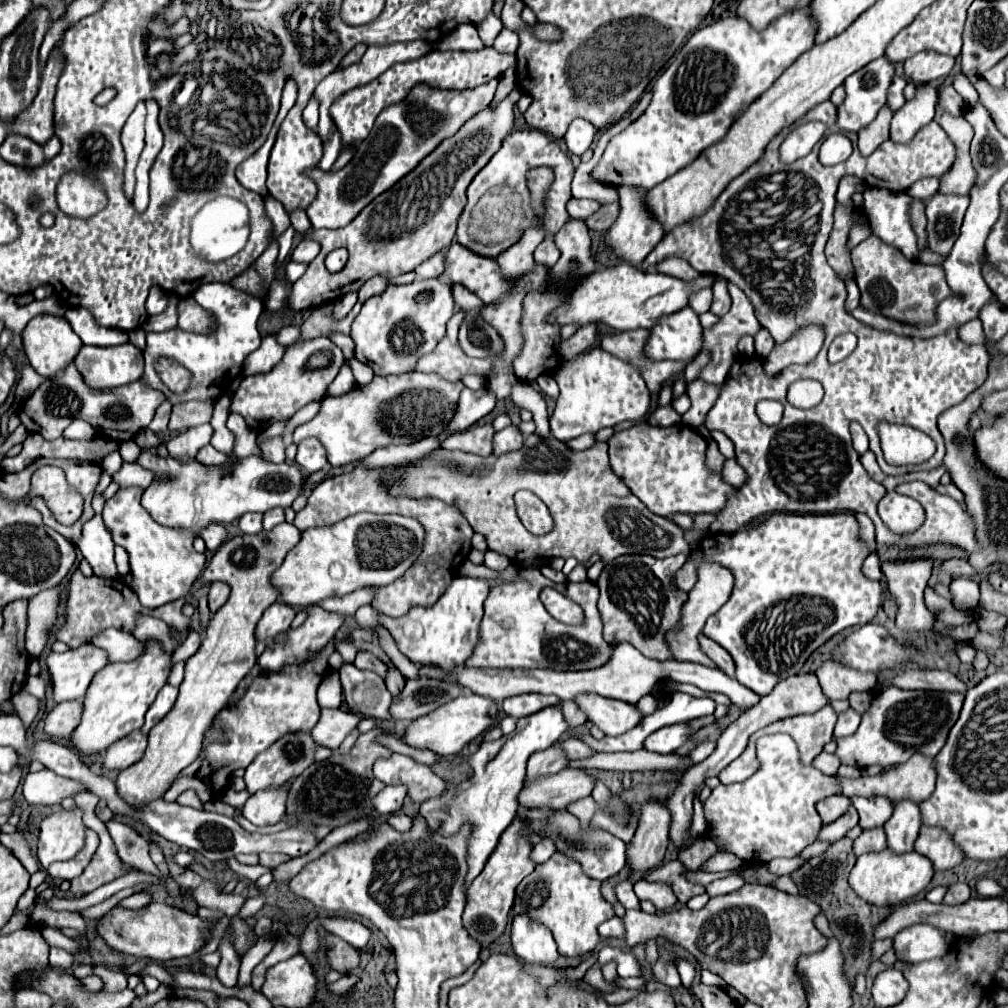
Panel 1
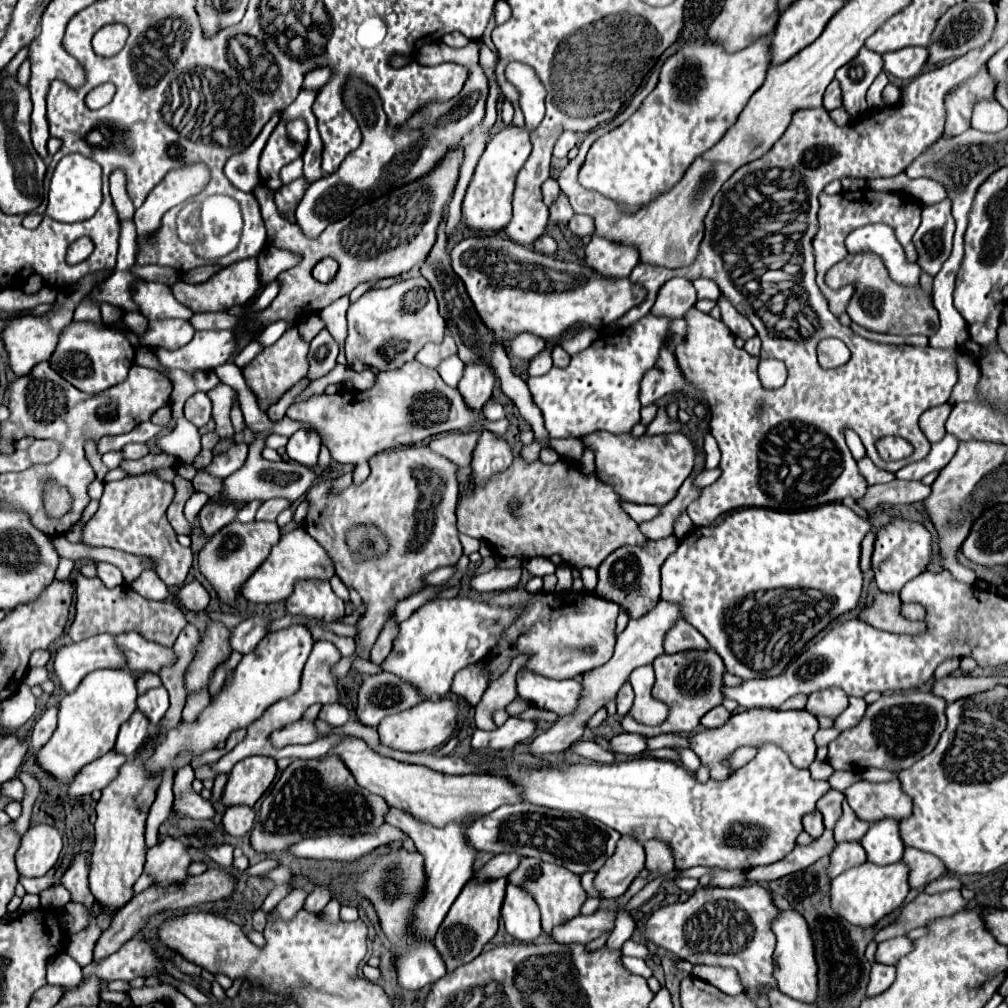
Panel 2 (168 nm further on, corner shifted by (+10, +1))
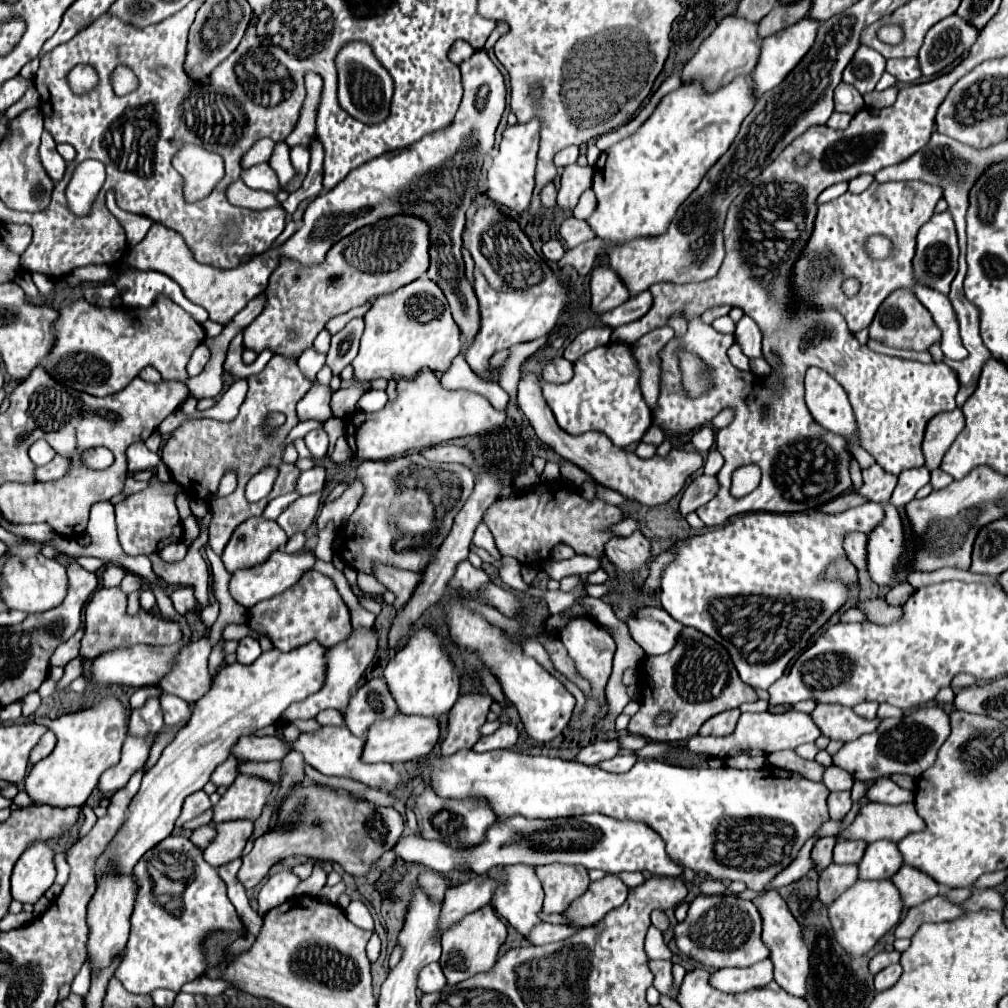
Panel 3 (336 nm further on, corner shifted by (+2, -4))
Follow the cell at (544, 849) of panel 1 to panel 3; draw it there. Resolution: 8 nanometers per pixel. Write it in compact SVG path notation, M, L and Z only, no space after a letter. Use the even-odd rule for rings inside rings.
M475 875L463 885L449 887L441 907L441 935L449 929L449 925L457 923L461 917L485 907L491 901L495 885L497 883L491 877Z

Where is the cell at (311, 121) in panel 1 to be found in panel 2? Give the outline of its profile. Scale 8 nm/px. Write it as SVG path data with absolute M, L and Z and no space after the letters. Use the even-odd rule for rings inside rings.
M301 118L291 120L287 124L287 132L295 142L301 142L301 144L307 142L307 124L305 124L305 120L301 120Z

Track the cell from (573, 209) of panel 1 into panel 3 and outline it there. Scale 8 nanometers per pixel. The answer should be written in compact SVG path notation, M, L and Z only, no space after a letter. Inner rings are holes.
M553 183L545 185L545 189L541 189L541 203L543 203L543 207L553 207L555 205L555 197L557 197L557 191L555 191Z

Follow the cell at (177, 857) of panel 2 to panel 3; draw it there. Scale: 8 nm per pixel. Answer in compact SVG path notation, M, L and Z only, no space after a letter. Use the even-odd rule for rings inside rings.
M170 835L139 859L133 869L137 881L137 899L131 915L131 935L127 943L125 957L121 965L115 969L115 977L123 983L129 993L151 993L155 989L171 989L175 993L181 987L197 977L201 977L207 969L207 959L203 955L203 943L213 931L223 933L239 933L243 923L235 913L233 903L227 897L225 883L217 875L217 869L211 867L199 847L195 847L189 839L182 835ZM156 851L179 851L193 861L193 879L185 883L185 891L179 895L177 907L165 907L153 895L154 883L147 871L147 862Z

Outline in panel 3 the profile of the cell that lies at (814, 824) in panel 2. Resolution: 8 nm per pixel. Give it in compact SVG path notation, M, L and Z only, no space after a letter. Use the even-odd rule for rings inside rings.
M821 837L813 851L811 851L811 859L813 859L813 869L815 871L823 871L829 863L831 863L831 855L833 855L833 847L835 847L835 837Z

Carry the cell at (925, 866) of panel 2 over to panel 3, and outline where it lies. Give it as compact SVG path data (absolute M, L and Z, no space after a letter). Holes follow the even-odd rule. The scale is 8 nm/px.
M903 865L893 877L893 885L899 889L901 899L903 899L903 909L911 909L915 905L921 905L923 901L939 895L941 887L925 873Z

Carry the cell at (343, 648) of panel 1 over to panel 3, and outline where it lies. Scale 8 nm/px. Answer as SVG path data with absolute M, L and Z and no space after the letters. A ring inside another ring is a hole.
M319 571L305 573L305 577L301 577L301 581L293 585L293 589L287 589L285 593L279 593L269 601L253 605L249 609L247 625L257 633L267 635L273 647L281 651L291 651L313 639L321 641L325 647L333 647L351 635L349 609L343 603L333 579Z

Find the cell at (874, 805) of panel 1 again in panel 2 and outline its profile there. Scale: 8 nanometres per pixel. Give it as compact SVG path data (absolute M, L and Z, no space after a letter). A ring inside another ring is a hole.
M844 800L841 820L835 826L835 840L837 842L861 840L867 830L869 830L869 824L865 824L865 820L857 820L857 816L853 816L853 810L849 808L848 802Z

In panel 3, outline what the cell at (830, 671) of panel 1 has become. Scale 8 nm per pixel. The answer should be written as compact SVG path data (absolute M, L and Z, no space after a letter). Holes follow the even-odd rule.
M817 703L817 707L811 711L811 719L817 723L825 737L841 743L849 743L865 733L873 733L881 723L879 719L869 721L859 717L851 707L821 703Z

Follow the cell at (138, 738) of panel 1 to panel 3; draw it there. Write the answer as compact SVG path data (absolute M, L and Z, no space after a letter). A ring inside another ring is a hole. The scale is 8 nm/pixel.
M149 697L141 709L131 711L129 731L139 737L159 733L163 729L163 711L157 697Z

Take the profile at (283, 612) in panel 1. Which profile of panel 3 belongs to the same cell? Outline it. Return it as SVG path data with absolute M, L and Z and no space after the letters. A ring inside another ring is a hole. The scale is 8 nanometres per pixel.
M245 637L245 639L239 641L239 647L237 647L237 661L239 661L239 663L249 665L249 663L253 663L259 655L261 655L261 647L259 647L259 643L257 643L253 637Z

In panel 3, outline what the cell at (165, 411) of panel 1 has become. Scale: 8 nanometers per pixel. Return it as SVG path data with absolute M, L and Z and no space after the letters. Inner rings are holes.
M273 355L261 373L249 377L247 397L239 409L239 415L233 421L225 423L225 421L209 419L209 417L187 421L181 427L177 427L171 433L171 439L165 443L161 459L171 471L173 481L179 483L189 497L207 501L213 513L211 523L209 523L209 545L217 555L223 553L237 525L241 525L249 517L261 517L271 499L295 489L295 483L301 471L295 467L295 463L283 461L283 451L285 451L285 439L289 431L299 423L295 405L309 391L311 385L313 383L309 383L303 377L301 369L297 367L293 359L287 359L283 355ZM271 411L283 411L289 415L289 419L287 419L287 427L279 429L277 437L267 439L263 435L263 419ZM267 465L273 465L279 469L279 485L277 489L273 489L273 493L265 497L265 501L249 503L245 499L245 485L255 473L259 473ZM227 471L233 471L237 475L237 489L225 497L225 507L221 507L221 497L217 497L217 487L219 487L221 477Z

